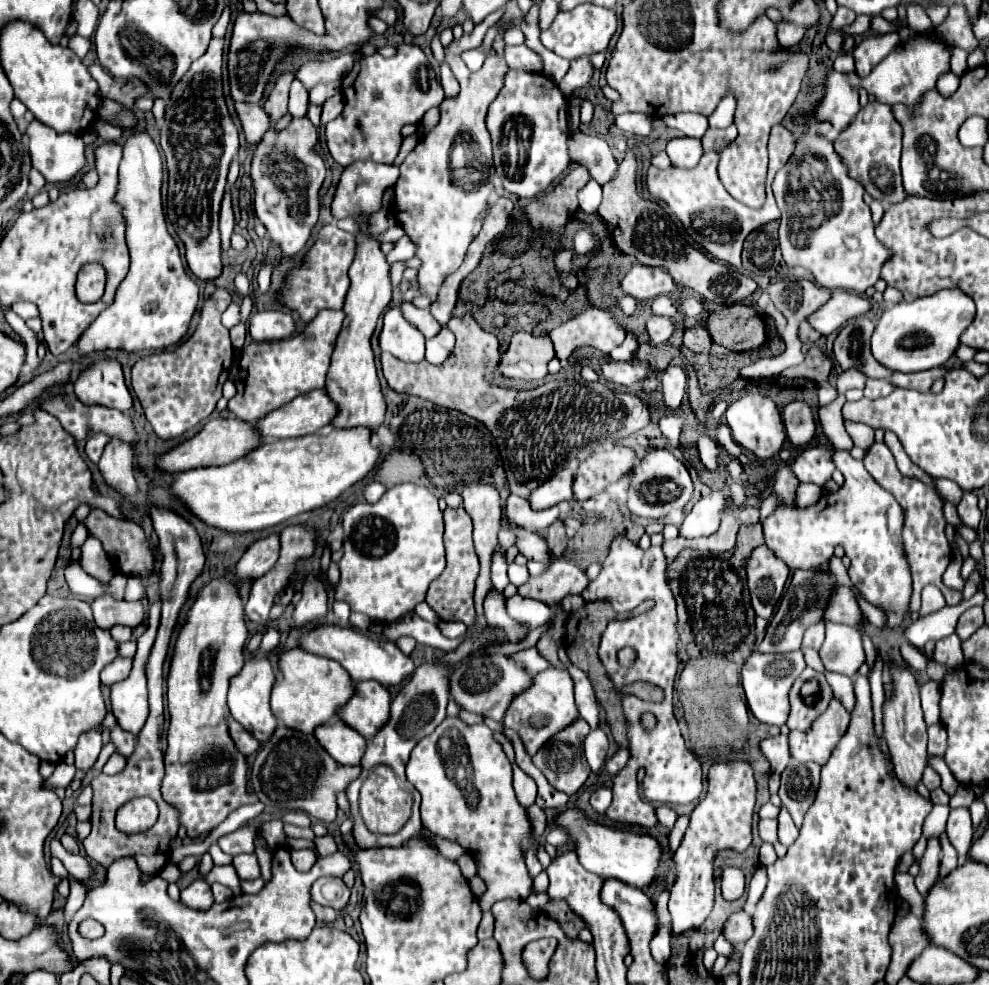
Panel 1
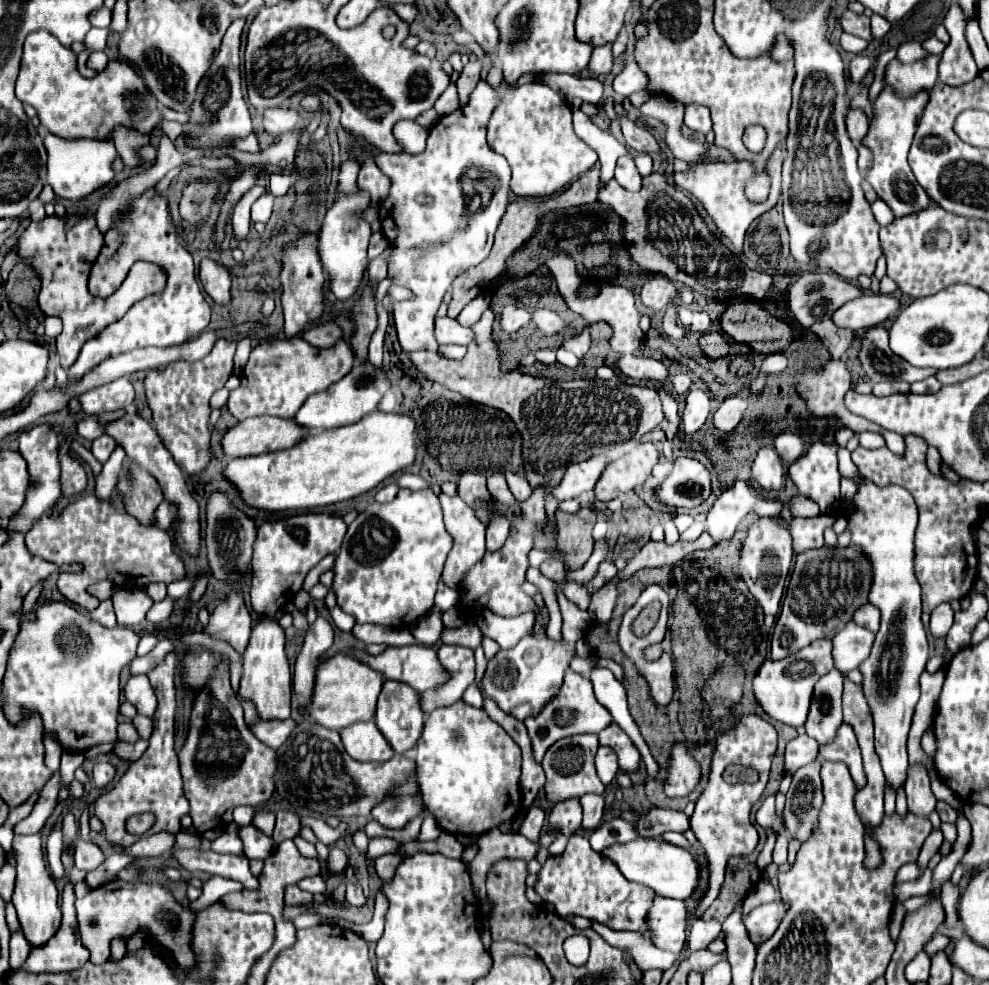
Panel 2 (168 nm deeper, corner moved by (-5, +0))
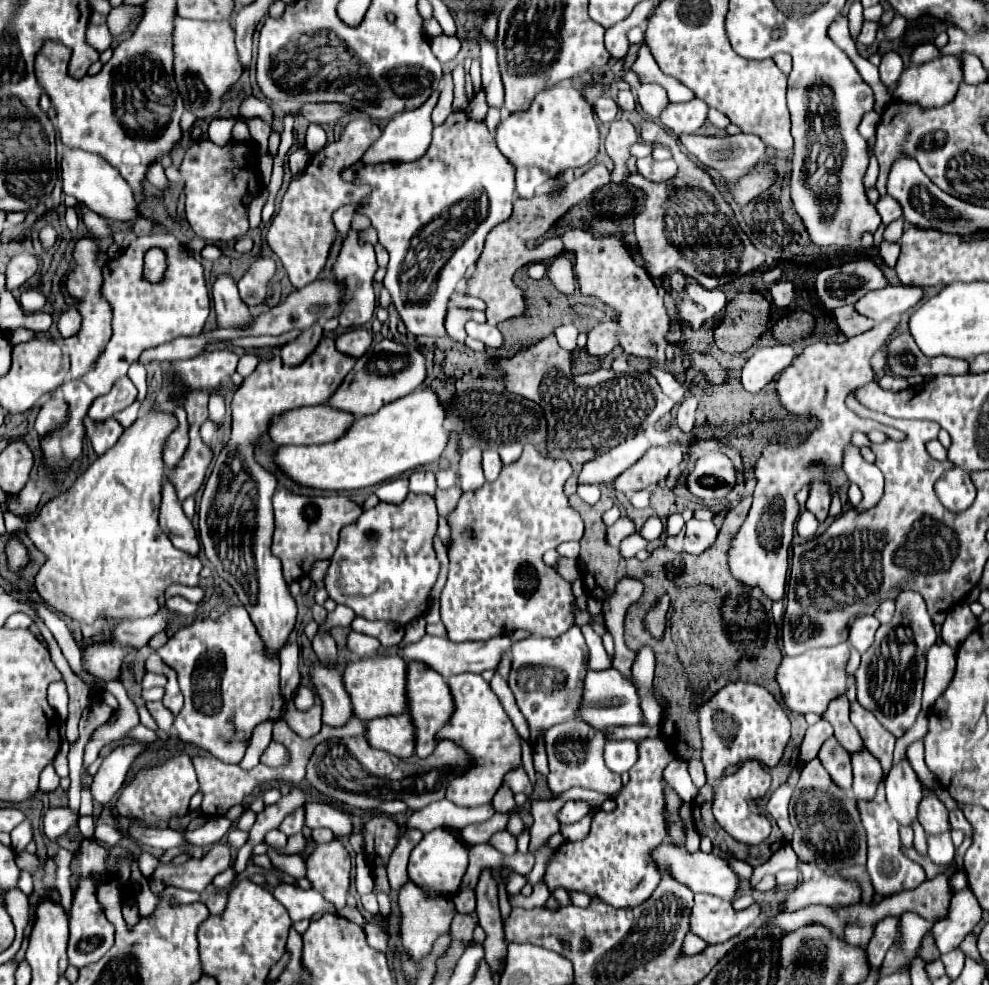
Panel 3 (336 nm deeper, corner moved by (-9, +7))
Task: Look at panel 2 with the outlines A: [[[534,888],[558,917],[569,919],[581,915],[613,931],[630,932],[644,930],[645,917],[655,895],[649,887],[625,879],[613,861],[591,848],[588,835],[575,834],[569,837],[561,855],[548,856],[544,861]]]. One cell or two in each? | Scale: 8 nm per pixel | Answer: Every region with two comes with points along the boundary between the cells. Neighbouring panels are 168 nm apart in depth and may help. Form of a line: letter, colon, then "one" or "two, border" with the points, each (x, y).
A: one

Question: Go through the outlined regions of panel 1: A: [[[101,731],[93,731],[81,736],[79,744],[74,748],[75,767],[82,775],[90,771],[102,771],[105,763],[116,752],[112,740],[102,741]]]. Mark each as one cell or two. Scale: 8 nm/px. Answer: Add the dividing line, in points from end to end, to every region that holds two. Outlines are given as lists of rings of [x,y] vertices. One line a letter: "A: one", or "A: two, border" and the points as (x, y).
A: two, border (105, 742), (93, 763), (92, 770)

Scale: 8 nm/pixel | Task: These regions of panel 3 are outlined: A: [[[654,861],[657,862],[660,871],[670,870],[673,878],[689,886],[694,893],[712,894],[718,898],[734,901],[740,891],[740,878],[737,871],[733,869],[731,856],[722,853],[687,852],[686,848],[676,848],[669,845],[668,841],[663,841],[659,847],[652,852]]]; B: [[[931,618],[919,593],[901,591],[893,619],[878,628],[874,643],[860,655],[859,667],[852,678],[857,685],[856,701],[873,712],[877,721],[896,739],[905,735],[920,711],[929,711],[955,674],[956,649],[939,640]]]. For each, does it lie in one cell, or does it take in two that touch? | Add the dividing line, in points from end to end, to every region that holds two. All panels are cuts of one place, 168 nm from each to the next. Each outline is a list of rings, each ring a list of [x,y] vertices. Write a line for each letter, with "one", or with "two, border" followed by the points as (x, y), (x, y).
A: one
B: two, border (939, 641), (925, 653), (925, 674), (921, 691), (922, 710)

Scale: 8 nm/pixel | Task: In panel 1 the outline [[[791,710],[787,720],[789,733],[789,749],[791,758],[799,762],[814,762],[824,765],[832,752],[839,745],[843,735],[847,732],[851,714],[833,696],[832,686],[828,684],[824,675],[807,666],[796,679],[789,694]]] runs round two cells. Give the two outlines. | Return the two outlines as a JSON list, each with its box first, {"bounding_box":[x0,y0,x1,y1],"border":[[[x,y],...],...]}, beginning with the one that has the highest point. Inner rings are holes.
[{"bounding_box":[787,666,833,732],"border":[[[807,666],[791,687],[787,727],[790,730],[811,732],[812,725],[828,709],[833,697],[832,686],[824,675]]]},{"bounding_box":[789,697,851,765],"border":[[[833,697],[831,705],[812,725],[811,732],[789,732],[791,758],[824,765],[847,732],[850,720],[851,714]]]}]

